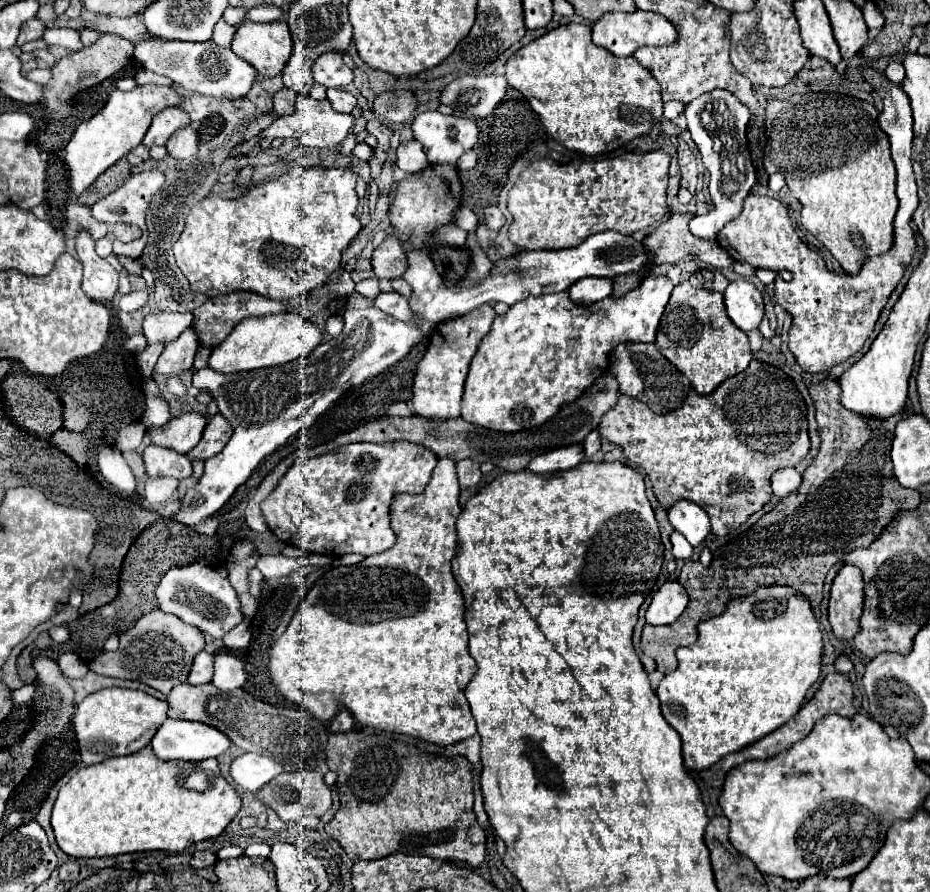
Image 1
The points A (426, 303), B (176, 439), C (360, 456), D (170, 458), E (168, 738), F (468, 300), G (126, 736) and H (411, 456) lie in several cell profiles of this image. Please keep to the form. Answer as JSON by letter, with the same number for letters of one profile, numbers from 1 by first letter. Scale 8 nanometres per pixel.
{"A":1,"B":2,"C":3,"D":4,"E":5,"F":1,"G":6,"H":3}

